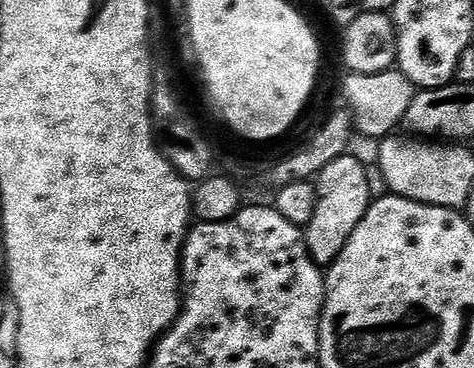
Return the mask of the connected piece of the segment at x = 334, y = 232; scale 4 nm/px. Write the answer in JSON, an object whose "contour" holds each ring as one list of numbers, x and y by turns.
{"contour":[[342,155,331,159,318,170,315,178,313,213,303,226,303,240,309,256,318,267,332,265,337,252,345,245,349,233,361,221,362,214,371,204,365,171,355,158,349,156]]}

